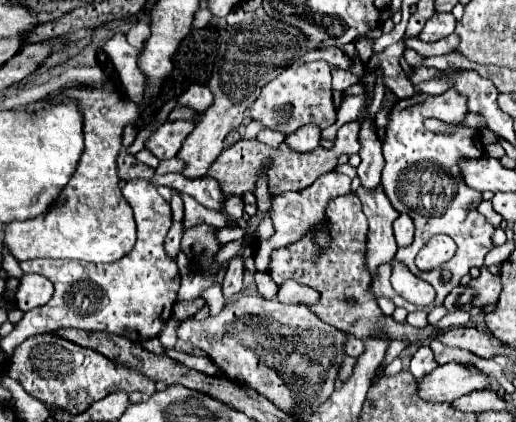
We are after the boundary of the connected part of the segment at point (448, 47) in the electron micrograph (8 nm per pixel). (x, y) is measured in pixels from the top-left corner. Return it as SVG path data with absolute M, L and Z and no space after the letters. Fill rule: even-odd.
M448 34L444 38L440 38L438 42L432 42L432 44L426 44L422 42L420 38L408 38L406 40L406 46L416 50L420 56L438 56L438 54L446 54L446 52L454 52L456 46L458 46L458 36L456 34Z

